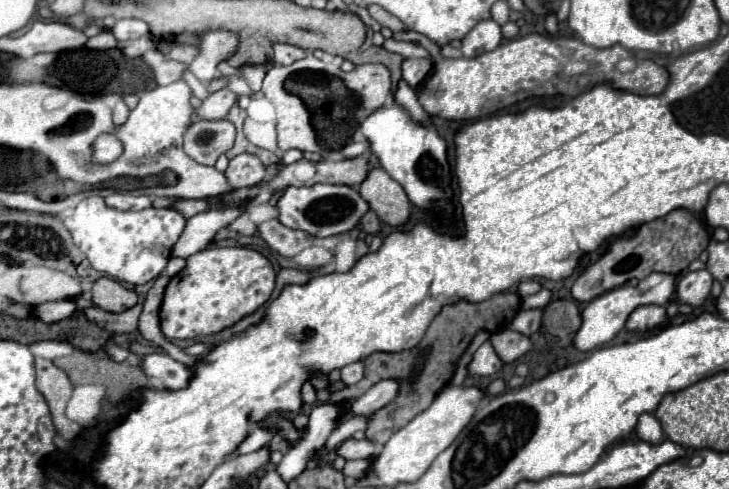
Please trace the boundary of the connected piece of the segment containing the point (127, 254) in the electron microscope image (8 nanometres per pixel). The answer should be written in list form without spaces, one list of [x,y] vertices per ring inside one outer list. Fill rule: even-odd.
[[[103,197],[83,199],[71,217],[63,219],[73,241],[87,255],[89,263],[109,277],[141,285],[161,275],[171,257],[171,247],[183,233],[185,217],[175,209],[143,209],[143,211],[119,211],[109,207]]]

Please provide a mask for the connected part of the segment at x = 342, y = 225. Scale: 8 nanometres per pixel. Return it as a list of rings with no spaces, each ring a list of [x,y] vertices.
[[[317,183],[311,187],[287,187],[283,189],[283,195],[277,201],[279,211],[279,223],[283,223],[289,229],[301,229],[315,237],[329,237],[337,233],[351,231],[359,219],[369,211],[369,205],[365,199],[361,199],[359,191],[349,185],[327,185]]]

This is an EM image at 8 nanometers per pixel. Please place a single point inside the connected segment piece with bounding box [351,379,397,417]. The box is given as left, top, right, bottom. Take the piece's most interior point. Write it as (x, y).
(384, 392)

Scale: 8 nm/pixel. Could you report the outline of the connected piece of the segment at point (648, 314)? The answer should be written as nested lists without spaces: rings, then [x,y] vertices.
[[[643,305],[643,307],[637,307],[629,315],[625,329],[627,331],[653,330],[653,327],[657,327],[663,319],[665,319],[665,307],[659,307],[659,305]]]

